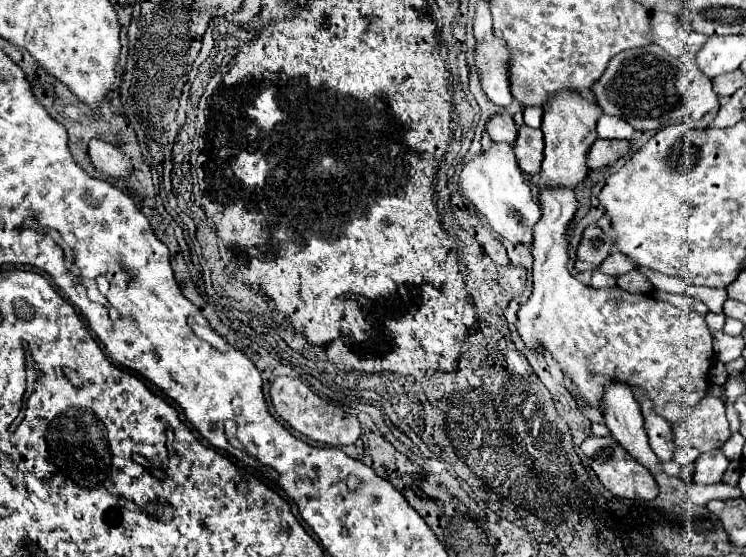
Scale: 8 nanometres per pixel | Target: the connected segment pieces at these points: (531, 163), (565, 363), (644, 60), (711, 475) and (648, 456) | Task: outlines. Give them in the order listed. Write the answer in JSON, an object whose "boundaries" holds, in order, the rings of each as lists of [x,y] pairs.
{"boundaries":[[[[523,124],[513,142],[513,152],[515,152],[523,172],[527,172],[527,174],[541,172],[543,132],[539,128],[529,128]]],[[[551,186],[539,190],[541,218],[535,224],[533,240],[533,292],[517,312],[517,332],[531,352],[547,352],[575,384],[577,406],[595,406],[603,412],[603,394],[607,382],[621,382],[629,388],[641,388],[653,404],[653,412],[663,416],[671,426],[685,420],[689,412],[709,394],[709,368],[715,360],[711,334],[705,316],[695,310],[681,310],[673,304],[661,302],[651,294],[631,294],[615,288],[595,290],[575,280],[565,266],[569,246],[569,222],[577,210],[573,190]]],[[[655,44],[617,54],[605,74],[593,84],[593,94],[605,114],[619,116],[643,132],[661,130],[675,122],[701,120],[719,106],[719,96],[713,92],[711,80],[695,64],[681,64]]],[[[713,450],[707,454],[701,454],[695,462],[695,478],[693,482],[699,484],[715,484],[721,480],[729,460],[725,458],[723,450]]],[[[613,384],[613,388],[609,388],[609,396],[605,396],[605,404],[605,424],[611,436],[633,460],[653,472],[657,456],[647,442],[641,406],[633,398],[633,392],[629,392],[629,388],[621,388],[621,384]]]]}

